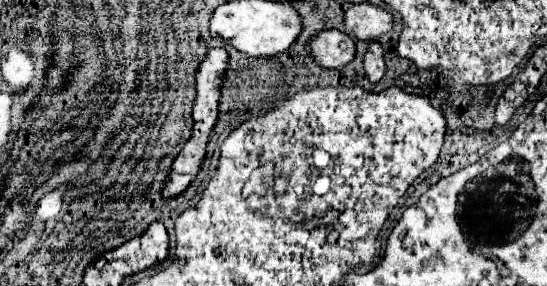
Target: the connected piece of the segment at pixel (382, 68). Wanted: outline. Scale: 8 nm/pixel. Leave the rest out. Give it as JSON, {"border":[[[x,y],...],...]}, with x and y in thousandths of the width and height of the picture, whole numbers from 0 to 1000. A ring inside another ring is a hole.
{"border":[[[680,140],[673,154],[673,175],[669,175],[665,210],[662,210],[676,287],[691,287],[702,266],[702,252],[706,252],[706,224],[702,224],[698,189],[702,189],[702,168],[687,140]]]}

